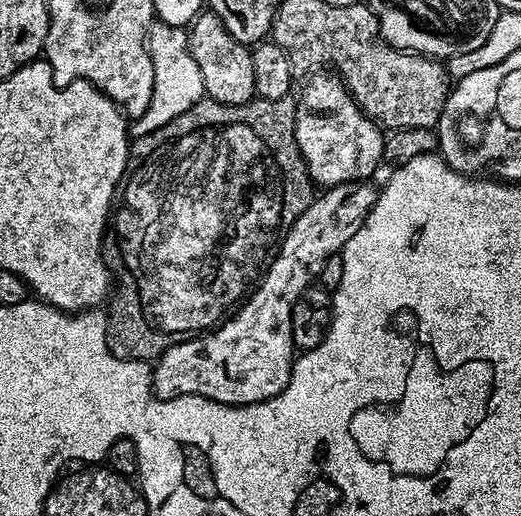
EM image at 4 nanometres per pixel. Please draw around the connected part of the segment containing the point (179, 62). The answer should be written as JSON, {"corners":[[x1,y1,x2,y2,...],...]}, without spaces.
{"corners":[[155,22,150,25,148,47,154,75,152,102,148,102,148,110,144,110,144,114,133,121,132,132,135,137,152,134,160,130,160,126,168,126,172,118,180,118,184,110,191,108,204,96,204,78,200,78,200,66,196,66,196,58,192,58,190,53,190,38,186,28]]}

